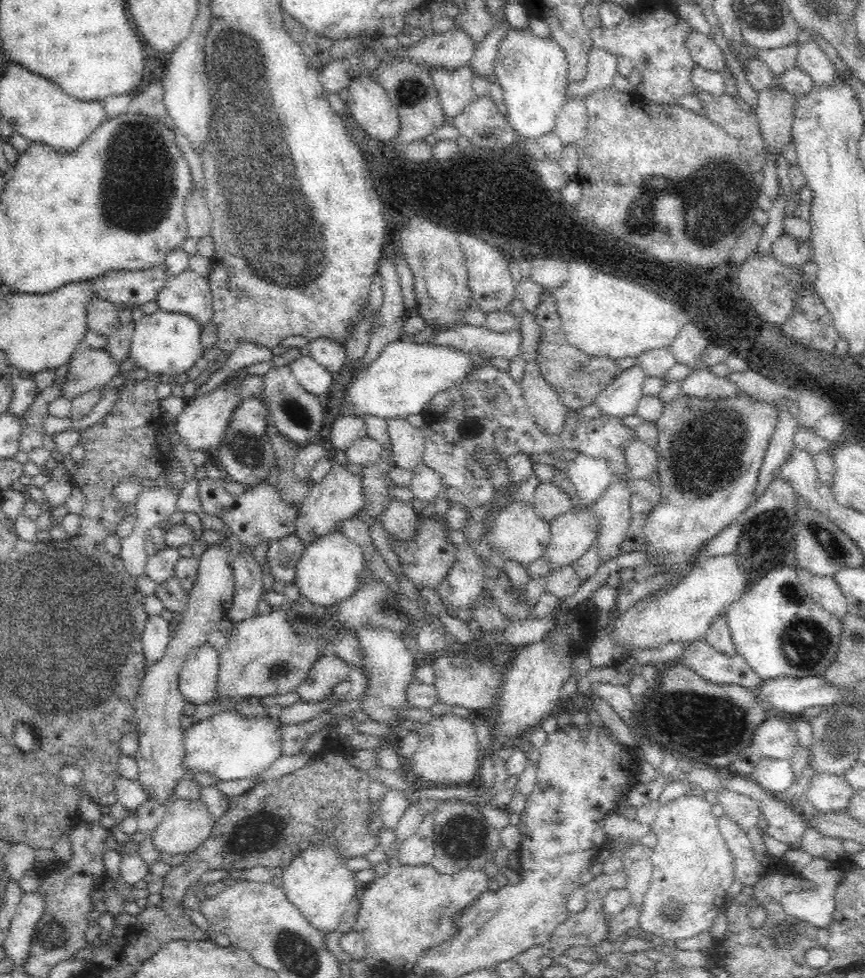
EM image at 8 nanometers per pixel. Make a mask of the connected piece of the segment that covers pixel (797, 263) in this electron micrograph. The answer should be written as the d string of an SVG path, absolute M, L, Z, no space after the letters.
M784 234L773 242L770 250L770 255L785 268L801 269L802 265L811 259L812 254L809 242L796 240Z

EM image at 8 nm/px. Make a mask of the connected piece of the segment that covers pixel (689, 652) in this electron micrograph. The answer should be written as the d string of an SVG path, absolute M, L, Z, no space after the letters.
M704 638L686 644L676 663L687 666L714 684L738 685L752 691L758 688L761 680L744 657L738 653L728 656L718 652Z

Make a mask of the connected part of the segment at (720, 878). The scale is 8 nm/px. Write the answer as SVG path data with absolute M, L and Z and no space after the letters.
M692 794L678 797L674 801L657 810L657 818L654 820L654 824L652 824L651 828L650 832L654 833L656 837L658 837L658 844L653 848L653 875L650 881L648 894L646 894L646 900L644 900L644 908L642 908L642 912L639 917L641 928L646 930L646 932L652 932L652 934L662 936L662 938L666 938L666 940L672 942L700 934L700 932L704 932L706 930L710 931L710 928L715 925L714 922L716 922L718 914L720 914L720 912L725 908L726 902L729 898L728 890L730 890L732 884L734 884L734 881L736 880L733 856L726 845L724 838L721 836L718 821L711 810L711 799L708 796L701 797L700 795L694 796Z

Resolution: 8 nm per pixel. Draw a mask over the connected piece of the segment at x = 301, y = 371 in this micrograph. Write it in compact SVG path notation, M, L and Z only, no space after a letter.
M300 356L289 368L304 391L314 395L315 398L327 399L333 378L321 364L314 361L311 356Z

